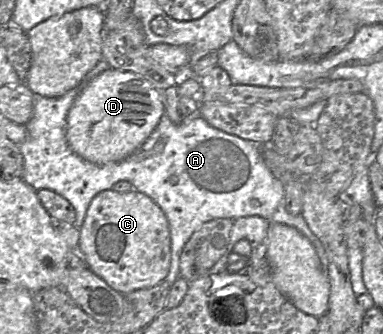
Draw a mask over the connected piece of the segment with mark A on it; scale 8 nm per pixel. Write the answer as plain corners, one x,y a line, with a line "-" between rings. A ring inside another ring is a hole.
100,60
77,87
62,96
49,98
34,94
33,116
25,125
27,137
18,145
24,158
22,179
36,191
50,189
67,199
75,209
76,220
73,225
77,228
84,223
87,209
98,193
112,189
118,181
130,182
134,190
148,195
155,201
168,219
171,235
171,265
164,282
172,287
180,277
180,257
183,248
196,230
204,223
217,218
236,220
240,217
256,215
270,220
284,199
284,183
266,166
261,155
263,144
228,134
211,126
202,117
184,118
180,124
174,124
165,113
147,140
124,160
97,165
83,159
73,152
67,142
67,114
88,83
109,68
112,67
105,60

